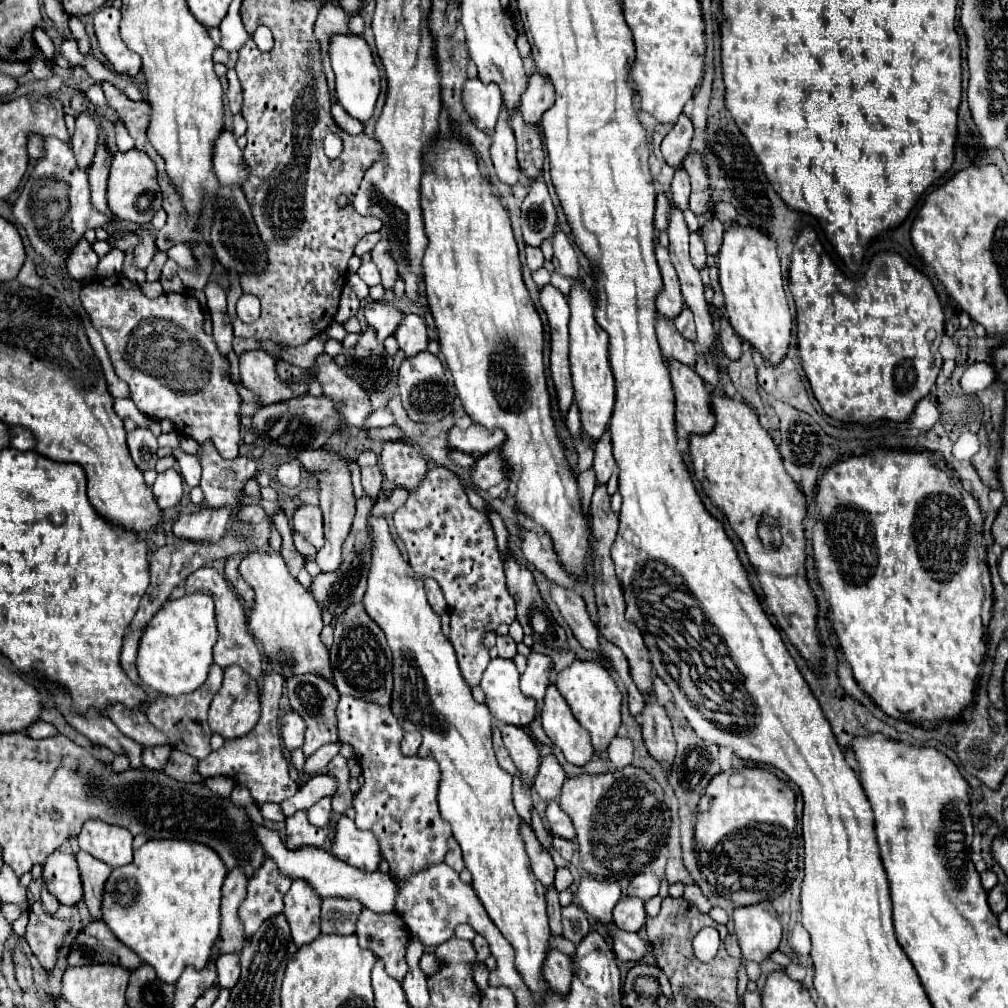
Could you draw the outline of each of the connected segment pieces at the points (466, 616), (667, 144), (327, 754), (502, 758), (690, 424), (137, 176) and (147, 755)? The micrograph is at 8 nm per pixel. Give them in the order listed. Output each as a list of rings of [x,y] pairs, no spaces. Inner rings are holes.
[[[432,468],[426,474],[426,478],[418,484],[418,488],[412,490],[406,504],[394,512],[394,524],[398,536],[402,538],[408,550],[408,560],[414,570],[414,576],[418,578],[430,576],[442,588],[450,614],[450,628],[452,628],[450,642],[456,650],[464,680],[468,682],[468,686],[480,684],[480,676],[490,660],[488,650],[482,646],[482,636],[488,630],[496,630],[502,622],[512,624],[516,620],[516,604],[506,586],[504,566],[496,548],[496,536],[490,522],[486,522],[486,518],[470,506],[468,496],[454,472],[450,472],[448,468]]]
[[[682,114],[678,118],[678,122],[674,124],[674,128],[668,132],[668,136],[662,140],[662,156],[670,166],[680,166],[690,150],[690,140],[694,134],[694,126],[692,120]]]
[[[340,742],[338,744],[326,744],[318,752],[314,752],[310,758],[306,758],[304,772],[300,774],[300,780],[308,780],[308,778],[320,774],[320,770],[328,766],[328,762],[338,754],[338,750],[340,750]]]
[[[498,728],[492,730],[492,738],[494,738],[494,750],[496,750],[498,764],[500,764],[506,772],[510,772],[512,776],[516,776],[516,766],[512,764],[512,760],[510,760],[510,756],[508,756],[508,750],[506,750],[504,744],[502,744],[502,734],[500,734]]]
[[[678,360],[666,362],[676,396],[676,434],[688,440],[690,434],[706,434],[714,426],[710,412],[710,390],[704,380]]]
[[[140,150],[114,152],[108,178],[108,206],[112,208],[112,214],[120,220],[144,226],[160,210],[160,204],[162,192],[156,180],[156,164],[148,158],[148,154]]]
[[[152,746],[152,748],[144,748],[142,752],[142,764],[146,768],[152,768],[152,770],[162,770],[168,756],[170,756],[172,748],[168,746]]]

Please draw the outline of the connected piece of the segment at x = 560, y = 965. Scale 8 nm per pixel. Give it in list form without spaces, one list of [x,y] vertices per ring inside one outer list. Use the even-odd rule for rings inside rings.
[[[548,948],[546,958],[544,958],[544,966],[542,966],[542,974],[544,980],[556,988],[558,992],[568,992],[570,988],[570,958],[562,952],[558,952],[556,948]]]

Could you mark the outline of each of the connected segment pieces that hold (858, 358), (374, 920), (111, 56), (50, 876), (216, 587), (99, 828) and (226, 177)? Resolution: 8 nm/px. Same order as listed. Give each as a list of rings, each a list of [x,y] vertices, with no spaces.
[[[804,228],[796,242],[794,242],[794,250],[790,254],[790,292],[794,296],[794,302],[796,302],[796,322],[798,322],[798,352],[800,352],[800,360],[802,360],[802,368],[810,380],[810,386],[812,386],[812,392],[816,396],[816,400],[820,402],[822,410],[832,416],[834,420],[840,420],[840,422],[862,422],[862,424],[868,424],[868,422],[874,422],[874,420],[880,420],[880,418],[888,418],[888,420],[896,420],[896,422],[902,422],[902,420],[908,420],[916,402],[924,396],[930,394],[934,382],[936,382],[936,376],[942,368],[942,356],[940,356],[940,340],[942,340],[942,334],[944,334],[944,312],[942,312],[942,305],[936,292],[934,292],[934,286],[932,282],[922,274],[918,272],[914,266],[910,266],[900,254],[896,252],[876,252],[872,256],[872,260],[868,262],[868,268],[864,272],[862,278],[848,278],[846,274],[842,274],[838,270],[838,266],[830,260],[830,256],[824,252],[816,232],[812,228]]]
[[[364,908],[358,916],[356,936],[362,948],[372,950],[384,962],[388,976],[396,978],[398,982],[406,978],[406,948],[410,944],[410,932],[398,914],[380,916]]]
[[[104,6],[94,14],[94,30],[98,46],[114,72],[122,76],[136,76],[140,72],[142,62],[138,54],[132,54],[124,46],[118,32],[118,22],[120,22],[120,10],[114,6]]]
[[[52,852],[42,866],[42,884],[60,904],[78,904],[82,900],[80,872],[72,854]]]
[[[196,570],[186,578],[186,594],[210,594],[216,604],[216,622],[218,622],[218,640],[214,644],[214,662],[222,668],[228,668],[230,664],[240,666],[250,678],[258,680],[262,676],[262,658],[256,642],[252,640],[252,634],[246,628],[246,614],[240,604],[240,598],[232,592],[230,584],[224,580],[222,574],[216,570]]]
[[[88,820],[78,834],[82,852],[106,862],[112,868],[132,862],[132,834],[126,828],[116,828],[100,820]]]
[[[224,128],[216,142],[214,172],[222,186],[240,186],[248,176],[248,164],[244,164],[242,150],[236,146],[236,136]]]

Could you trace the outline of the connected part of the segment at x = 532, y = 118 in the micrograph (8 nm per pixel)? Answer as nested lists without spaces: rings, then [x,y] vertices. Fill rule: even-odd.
[[[538,70],[528,78],[528,88],[520,96],[520,112],[526,122],[538,124],[542,114],[548,106],[552,106],[554,88],[546,76],[542,76]]]

